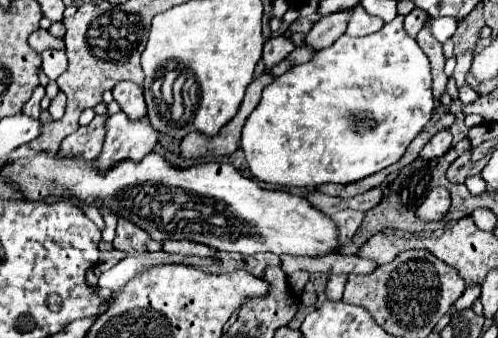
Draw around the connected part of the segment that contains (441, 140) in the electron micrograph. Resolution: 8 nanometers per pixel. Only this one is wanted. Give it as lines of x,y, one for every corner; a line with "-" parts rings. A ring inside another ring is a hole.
448,129
438,131
438,133
424,145
424,149
420,151
420,157
422,157
422,159
434,159
434,157
438,157
438,155
444,155
444,153
450,149
450,145
452,145
452,135
450,135
450,131
448,131

